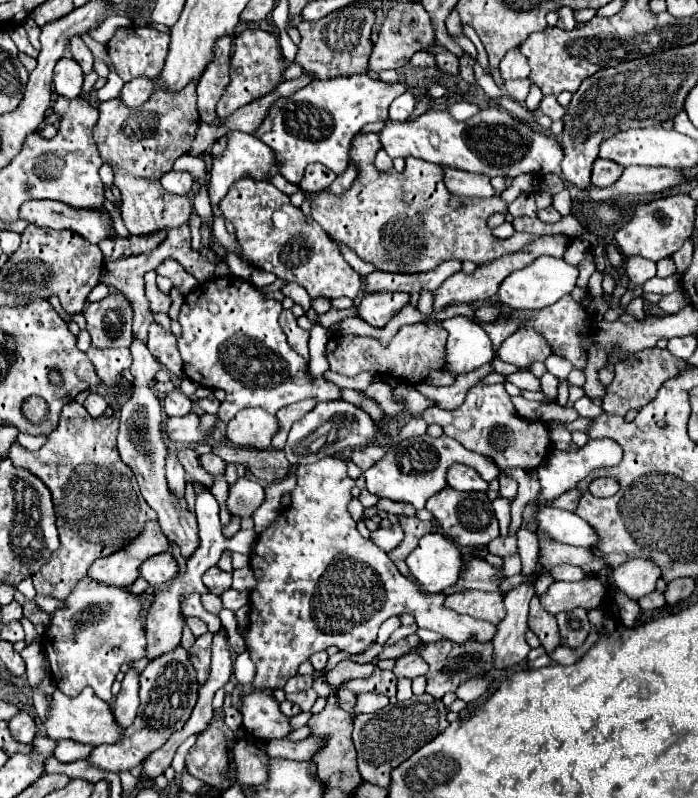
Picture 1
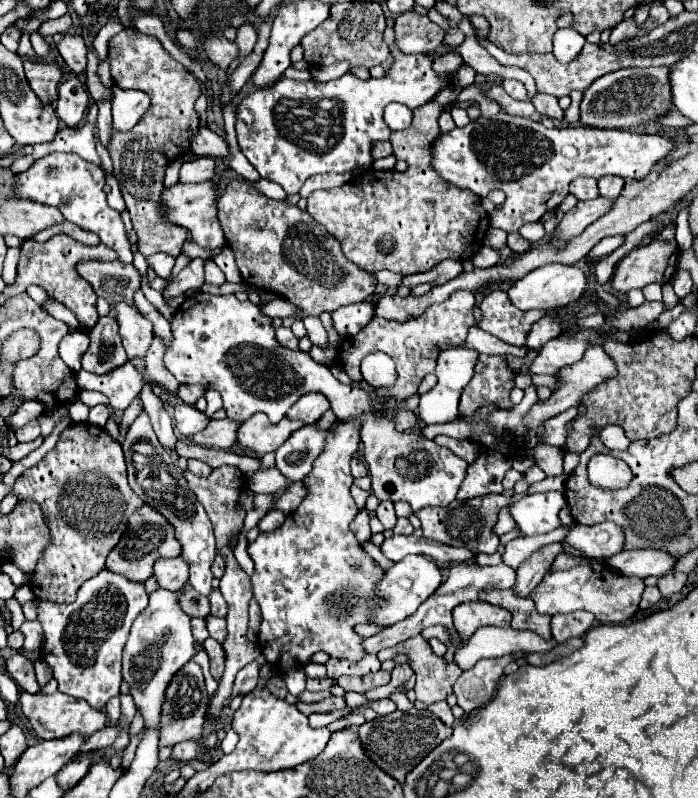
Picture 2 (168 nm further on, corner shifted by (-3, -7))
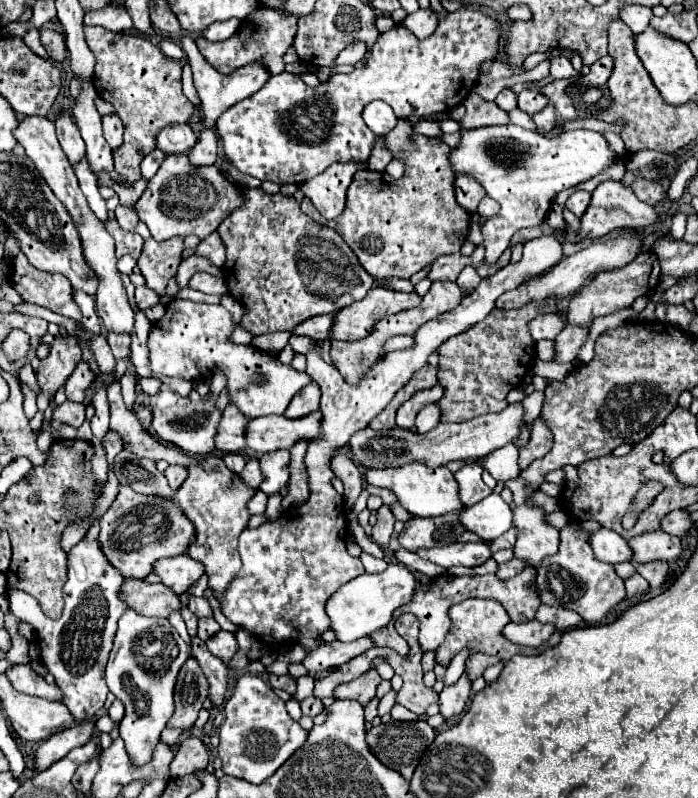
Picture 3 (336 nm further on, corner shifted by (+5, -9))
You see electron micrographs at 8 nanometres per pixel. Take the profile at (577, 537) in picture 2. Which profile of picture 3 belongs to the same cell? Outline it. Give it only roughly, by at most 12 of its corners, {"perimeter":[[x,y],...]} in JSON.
{"perimeter":[[599,528],[589,540],[601,562],[633,562],[633,550],[617,532]]}

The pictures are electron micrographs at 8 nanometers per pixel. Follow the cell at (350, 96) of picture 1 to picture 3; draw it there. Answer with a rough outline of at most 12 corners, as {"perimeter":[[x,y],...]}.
{"perimeter":[[401,24],[317,88],[289,72],[219,116],[243,174],[301,184],[365,162],[373,100],[398,118],[459,106],[501,26]]}

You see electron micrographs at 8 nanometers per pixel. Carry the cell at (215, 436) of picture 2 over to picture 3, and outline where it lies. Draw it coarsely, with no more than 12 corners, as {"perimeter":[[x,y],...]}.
{"perimeter":[[227,406],[217,450],[247,452],[245,426],[249,418]]}

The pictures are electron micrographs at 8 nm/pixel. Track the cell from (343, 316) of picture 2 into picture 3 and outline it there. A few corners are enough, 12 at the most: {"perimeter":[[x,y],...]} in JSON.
{"perimeter":[[333,314],[309,318],[293,334],[321,342],[329,338]]}

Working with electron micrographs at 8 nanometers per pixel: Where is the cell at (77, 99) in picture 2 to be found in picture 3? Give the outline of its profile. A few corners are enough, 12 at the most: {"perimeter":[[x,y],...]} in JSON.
{"perimeter":[[61,112],[57,138],[71,166],[85,158],[85,142],[69,112]]}

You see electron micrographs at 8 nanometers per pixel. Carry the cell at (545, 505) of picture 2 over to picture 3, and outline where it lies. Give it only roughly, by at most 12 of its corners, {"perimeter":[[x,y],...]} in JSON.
{"perimeter":[[499,494],[461,510],[467,532],[491,542],[513,528]]}

